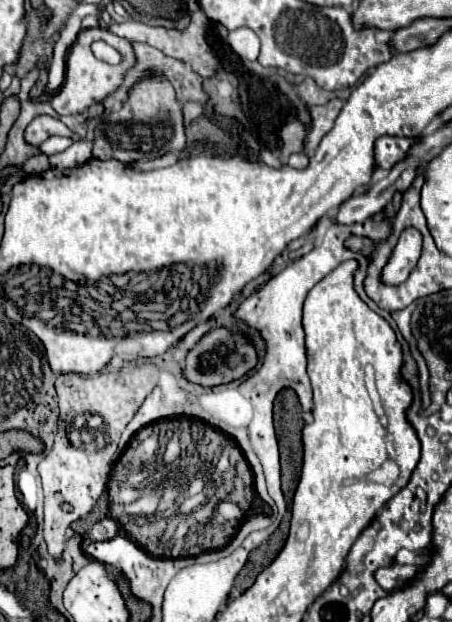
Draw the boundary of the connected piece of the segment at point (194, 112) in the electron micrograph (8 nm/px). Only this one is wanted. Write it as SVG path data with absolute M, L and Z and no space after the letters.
M185 103L183 115L185 115L185 125L189 125L193 119L197 119L201 115L201 103Z

